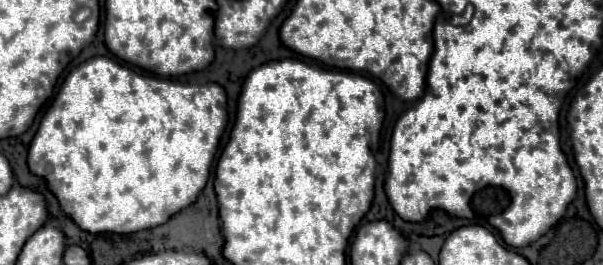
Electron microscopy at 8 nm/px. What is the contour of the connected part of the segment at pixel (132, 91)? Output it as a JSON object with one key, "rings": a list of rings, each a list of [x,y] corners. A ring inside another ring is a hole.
{"rings":[[[98,56],[98,58],[92,58],[84,64],[80,64],[62,82],[52,106],[46,110],[46,114],[40,120],[40,128],[34,136],[34,140],[30,142],[28,168],[32,174],[44,178],[48,190],[60,202],[60,210],[70,220],[74,220],[82,230],[86,230],[90,234],[132,234],[132,232],[140,232],[140,230],[154,228],[154,226],[168,222],[170,216],[174,216],[176,212],[180,212],[182,208],[190,206],[196,200],[198,192],[206,186],[210,166],[212,166],[212,160],[214,160],[214,154],[218,148],[218,138],[224,132],[224,126],[226,126],[226,94],[218,84],[204,84],[204,86],[176,84],[170,80],[136,74],[134,70],[130,70],[124,64],[118,64],[110,58]]]}

